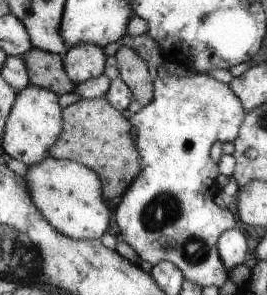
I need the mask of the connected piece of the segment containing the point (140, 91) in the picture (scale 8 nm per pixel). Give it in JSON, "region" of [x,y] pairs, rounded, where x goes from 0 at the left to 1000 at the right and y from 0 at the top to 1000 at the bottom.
{"region":[[[453,156],[431,193],[449,234],[446,261],[483,295],[494,336],[543,363],[577,336],[577,264],[558,251],[551,217],[479,159]]]}

